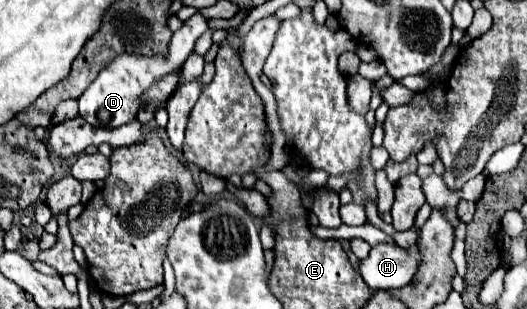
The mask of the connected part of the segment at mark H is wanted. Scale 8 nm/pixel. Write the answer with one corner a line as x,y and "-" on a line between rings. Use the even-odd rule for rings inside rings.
378,243
372,247
370,255
364,261
360,261
360,275
366,281
366,285
372,289
398,289
398,287
406,287
412,281
418,267
420,267
418,243
414,243
408,249
396,243

